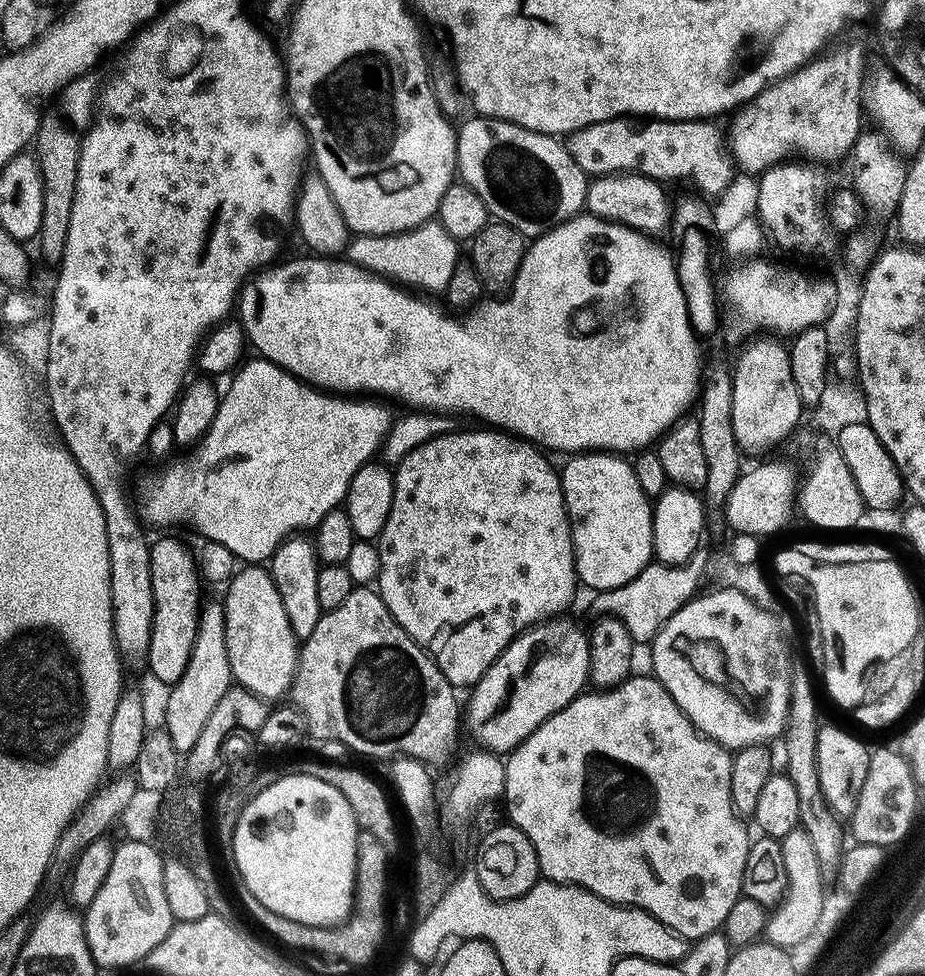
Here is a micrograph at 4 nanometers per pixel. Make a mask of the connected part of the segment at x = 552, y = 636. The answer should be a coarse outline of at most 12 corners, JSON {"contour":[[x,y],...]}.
{"contour":[[568,614],[516,636],[462,712],[481,749],[513,752],[589,681]]}

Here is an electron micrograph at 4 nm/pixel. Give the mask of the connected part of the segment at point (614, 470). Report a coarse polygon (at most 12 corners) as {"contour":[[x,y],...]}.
{"contour":[[615,452],[559,469],[576,578],[593,593],[653,563],[653,501]]}

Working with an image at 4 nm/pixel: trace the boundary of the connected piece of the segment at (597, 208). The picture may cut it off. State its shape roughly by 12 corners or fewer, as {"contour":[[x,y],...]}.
{"contour":[[640,172],[588,181],[587,211],[653,238],[672,222],[665,185]]}

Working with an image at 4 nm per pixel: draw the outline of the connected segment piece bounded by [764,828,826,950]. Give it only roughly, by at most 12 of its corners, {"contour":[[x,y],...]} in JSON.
{"contour":[[781,837],[787,890],[767,943],[789,950],[817,928],[826,888],[812,842]]}

